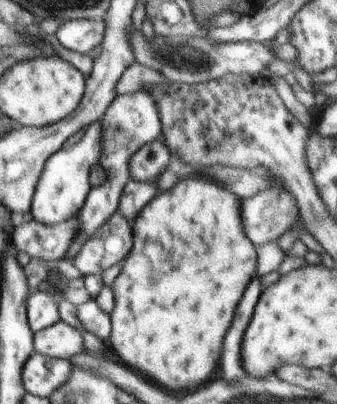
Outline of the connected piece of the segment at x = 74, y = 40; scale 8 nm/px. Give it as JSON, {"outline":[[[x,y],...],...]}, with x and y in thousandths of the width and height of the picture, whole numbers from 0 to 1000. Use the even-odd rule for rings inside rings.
{"outline":[[[226,47],[199,52],[175,67],[166,89],[196,121],[261,134],[312,92],[309,50]]]}

